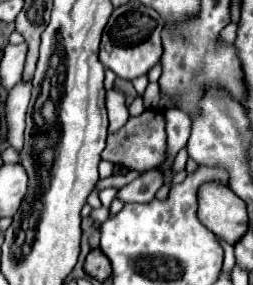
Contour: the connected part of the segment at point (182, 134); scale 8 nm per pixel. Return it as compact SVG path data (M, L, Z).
M177 110L177 112L165 112L165 120L167 120L167 140L171 144L167 144L167 160L161 162L161 166L157 166L155 170L159 170L161 174L165 174L165 182L171 180L171 166L173 160L177 156L177 152L187 144L189 134L191 134L191 120L185 112Z

